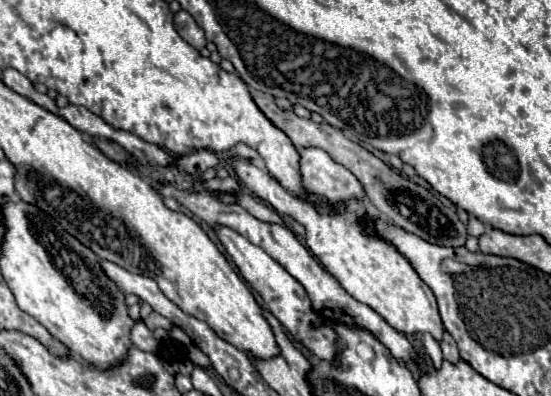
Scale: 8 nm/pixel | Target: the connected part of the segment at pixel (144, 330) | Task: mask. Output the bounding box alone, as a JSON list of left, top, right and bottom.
[130,321,160,353]

